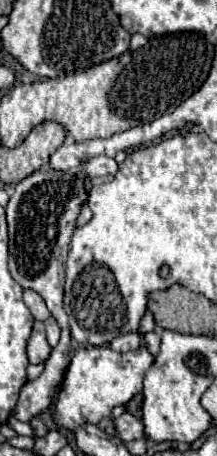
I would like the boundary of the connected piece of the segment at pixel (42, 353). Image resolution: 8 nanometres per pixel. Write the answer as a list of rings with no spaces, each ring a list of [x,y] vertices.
[[[34,321],[32,337],[28,341],[28,359],[30,359],[30,363],[44,363],[48,359],[50,351],[52,351],[52,347],[46,341],[44,323],[42,321]]]

